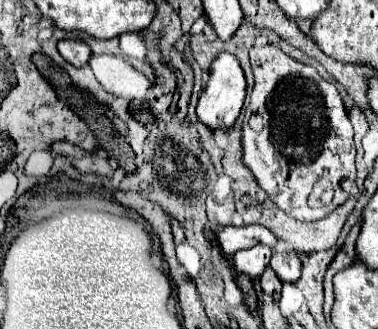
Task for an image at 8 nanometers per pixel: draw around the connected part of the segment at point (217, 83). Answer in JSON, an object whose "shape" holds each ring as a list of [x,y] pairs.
{"shape":[[[221,52],[213,64],[211,64],[211,76],[207,86],[203,88],[201,96],[199,96],[199,104],[197,104],[197,116],[199,120],[209,126],[211,130],[217,128],[231,128],[231,124],[237,120],[241,108],[243,108],[243,100],[245,100],[245,74],[243,68],[239,66],[239,60],[235,56],[231,56],[231,52]]]}

